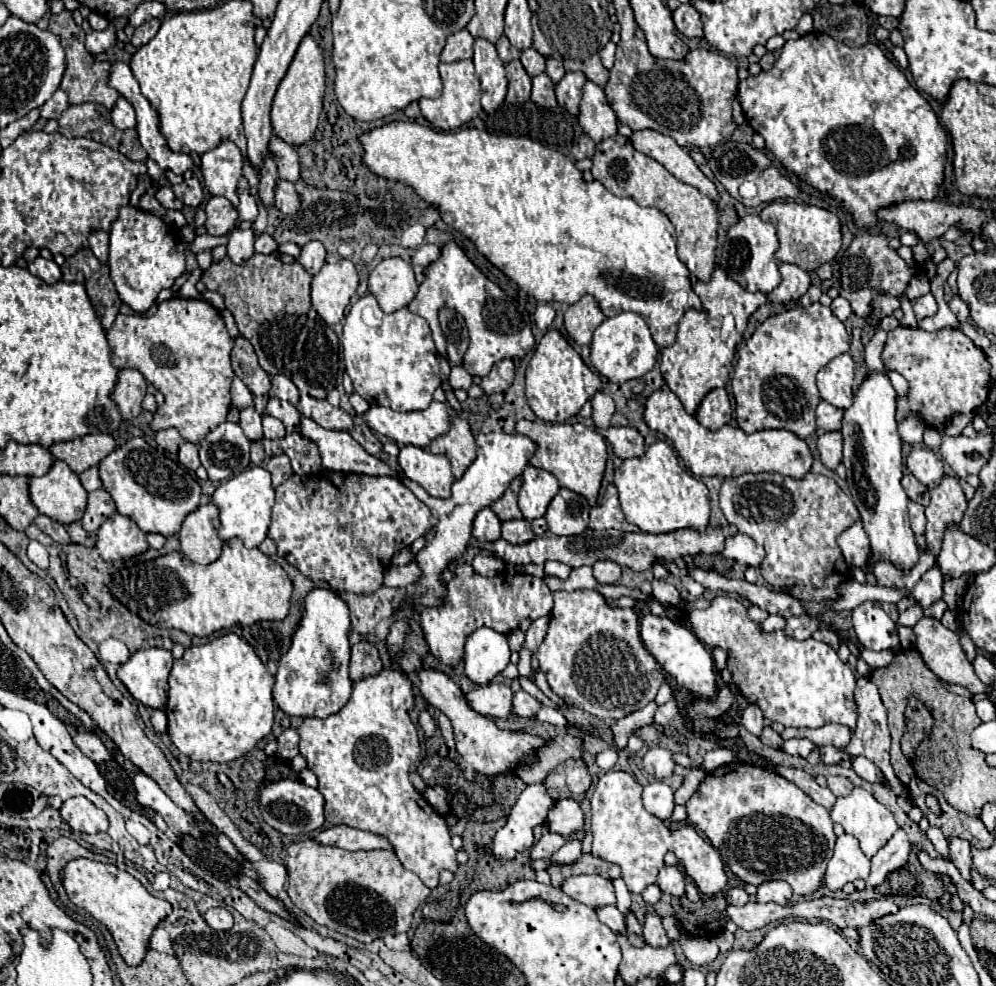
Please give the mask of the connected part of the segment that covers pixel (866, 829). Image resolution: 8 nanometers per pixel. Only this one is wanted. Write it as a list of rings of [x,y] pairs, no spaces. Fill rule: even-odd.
[[[854,787],[850,795],[846,797],[838,797],[836,805],[832,807],[832,821],[840,823],[844,827],[846,833],[858,837],[860,847],[864,851],[866,857],[874,857],[878,853],[878,849],[894,835],[894,831],[898,829],[894,815],[890,813],[888,807],[884,807],[882,803],[878,803],[874,799],[874,795],[862,787]]]

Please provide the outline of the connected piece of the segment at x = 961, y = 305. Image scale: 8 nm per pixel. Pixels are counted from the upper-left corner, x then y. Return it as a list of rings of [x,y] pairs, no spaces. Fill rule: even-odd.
[[[954,297],[954,299],[948,303],[948,307],[950,307],[950,311],[958,317],[958,321],[960,321],[960,323],[962,323],[962,321],[966,321],[966,319],[968,319],[968,315],[970,315],[968,305],[966,305],[960,297]]]

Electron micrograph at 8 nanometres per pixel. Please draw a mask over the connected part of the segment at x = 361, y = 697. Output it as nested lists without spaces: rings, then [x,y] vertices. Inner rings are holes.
[[[384,669],[376,677],[366,677],[354,683],[350,701],[336,713],[326,719],[308,717],[298,727],[300,733],[300,753],[308,759],[308,769],[318,777],[318,791],[324,795],[324,815],[332,825],[350,825],[354,829],[370,831],[382,835],[394,847],[400,863],[416,873],[422,883],[430,889],[440,885],[440,871],[448,869],[456,873],[456,849],[450,843],[450,827],[442,815],[416,791],[410,783],[408,769],[420,755],[420,741],[416,727],[408,715],[412,709],[412,683],[398,671]]]

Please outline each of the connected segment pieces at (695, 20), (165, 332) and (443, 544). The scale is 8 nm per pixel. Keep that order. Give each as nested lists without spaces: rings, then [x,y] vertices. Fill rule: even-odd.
[[[680,5],[680,7],[672,13],[672,17],[674,17],[676,29],[678,29],[682,35],[686,35],[686,37],[690,37],[690,39],[694,39],[694,37],[702,39],[702,37],[704,37],[702,17],[698,15],[698,11],[696,11],[694,7],[690,7],[690,5]]]
[[[172,297],[162,301],[154,315],[116,315],[108,331],[112,363],[116,369],[138,369],[164,397],[164,411],[158,411],[152,429],[174,427],[184,439],[198,445],[206,433],[226,421],[230,409],[230,385],[234,371],[230,367],[230,351],[234,339],[226,331],[220,311],[202,299]]]
[[[480,433],[476,435],[476,445],[478,445],[478,457],[476,461],[468,467],[468,471],[462,475],[462,479],[454,481],[452,485],[452,495],[448,499],[436,499],[430,497],[418,483],[410,481],[410,479],[402,479],[406,483],[406,487],[422,501],[430,507],[430,511],[440,519],[436,525],[436,535],[432,539],[430,545],[426,545],[418,555],[416,561],[422,567],[422,579],[420,579],[420,589],[416,591],[416,595],[412,599],[408,599],[408,605],[412,603],[420,603],[420,605],[438,605],[440,597],[444,595],[444,583],[440,581],[440,571],[456,557],[460,557],[466,549],[466,545],[472,539],[472,521],[476,517],[476,513],[488,505],[492,505],[492,501],[496,501],[504,489],[510,485],[510,481],[518,475],[522,475],[524,467],[528,465],[528,455],[534,453],[536,445],[524,437],[524,435],[506,435],[506,433]]]

